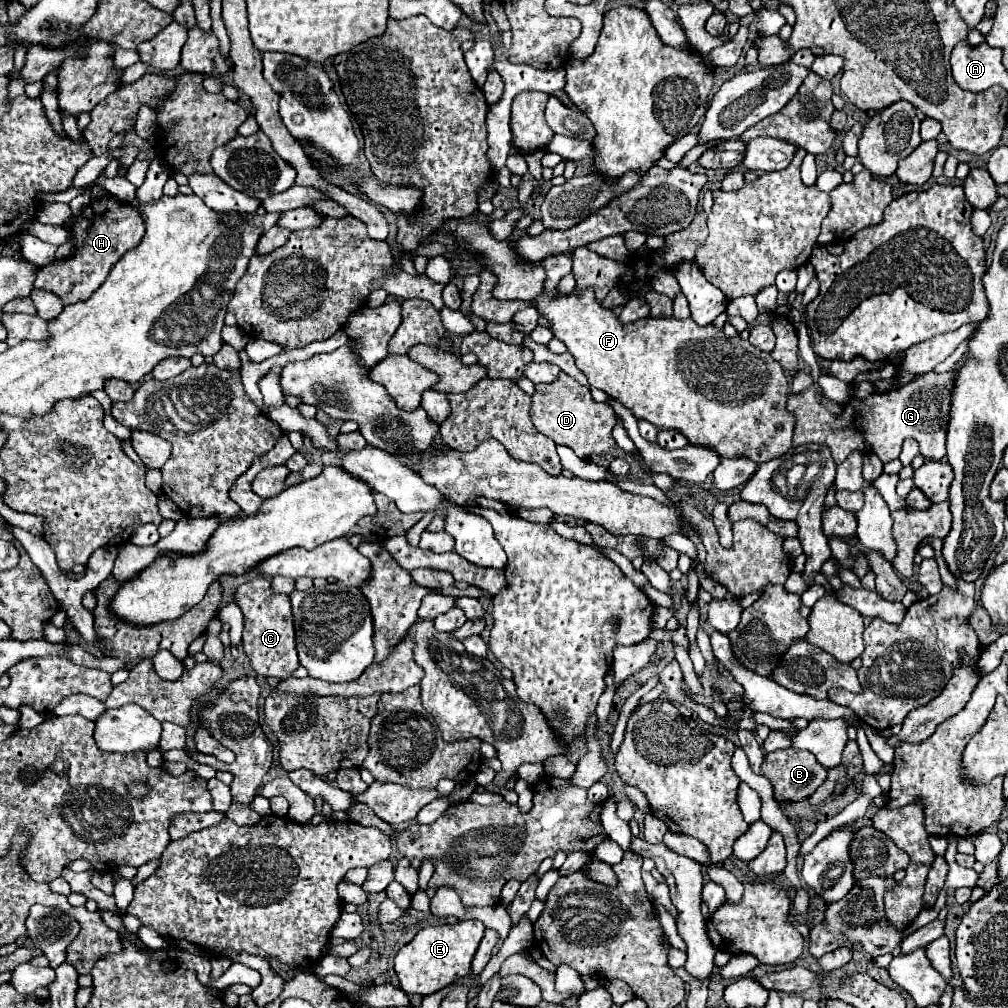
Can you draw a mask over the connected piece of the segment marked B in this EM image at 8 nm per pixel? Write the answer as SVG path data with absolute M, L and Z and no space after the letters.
M783 748L765 756L763 774L771 780L775 800L809 798L825 780L827 770L807 750Z

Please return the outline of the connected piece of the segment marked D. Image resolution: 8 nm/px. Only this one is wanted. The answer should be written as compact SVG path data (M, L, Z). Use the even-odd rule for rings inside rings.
M561 374L551 384L537 384L533 394L531 418L535 428L553 438L557 444L565 444L575 450L579 458L591 458L593 454L605 454L615 446L613 428L617 424L617 416L607 402L595 402L589 388L581 386L567 374Z

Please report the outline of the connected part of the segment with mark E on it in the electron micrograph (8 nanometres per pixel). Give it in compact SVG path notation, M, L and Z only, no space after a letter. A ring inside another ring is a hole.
M459 920L455 924L441 924L421 928L415 938L405 944L395 956L395 974L407 994L433 994L457 978L471 972L471 958L483 938L485 926L479 920Z

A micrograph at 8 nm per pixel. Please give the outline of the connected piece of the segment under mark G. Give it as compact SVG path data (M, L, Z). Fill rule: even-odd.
M955 364L949 372L945 374L935 374L935 372L927 372L923 378L913 380L905 386L897 386L891 388L889 392L883 394L871 394L865 400L855 400L851 398L845 406L843 406L843 414L841 416L833 416L829 414L821 404L819 398L815 394L815 386L811 386L807 392L803 394L789 394L787 400L787 412L791 412L795 416L795 432L793 432L793 448L801 446L801 444L809 444L809 442L819 442L825 444L831 454L835 464L841 464L853 450L861 450L867 452L867 448L871 452L875 452L879 456L881 462L891 462L895 458L899 458L901 452L901 444L905 438L915 438L919 442L919 452L923 458L927 460L943 460L945 458L945 430L947 430L947 418L949 418L949 396L951 396L951 388L955 382L955 368L959 364Z

